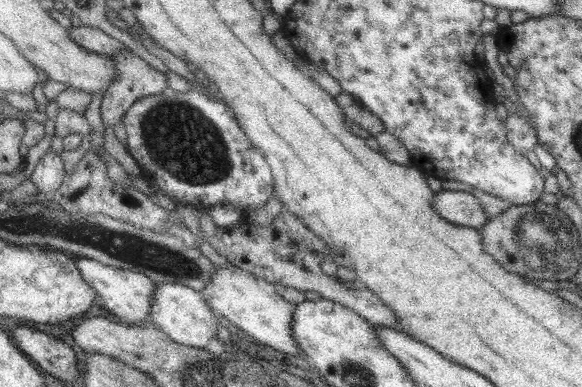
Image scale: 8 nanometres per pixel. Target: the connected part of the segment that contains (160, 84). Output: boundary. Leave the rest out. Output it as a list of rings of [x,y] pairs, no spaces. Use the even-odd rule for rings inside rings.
[[[125,49],[123,52],[113,55],[112,58],[113,64],[115,64],[115,79],[104,92],[100,114],[103,123],[114,126],[123,121],[125,113],[129,111],[129,107],[135,101],[145,96],[157,95],[169,87],[169,79],[165,73],[153,68],[130,49]]]

